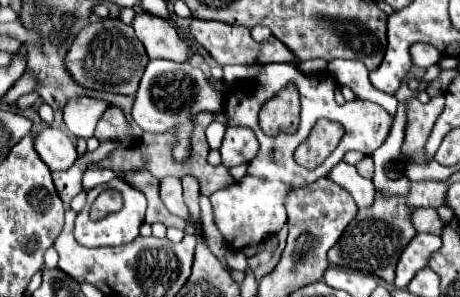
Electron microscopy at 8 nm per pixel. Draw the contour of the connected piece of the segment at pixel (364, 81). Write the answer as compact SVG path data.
M332 60L328 62L328 72L332 78L336 78L336 82L346 84L356 94L356 98L376 102L384 106L392 116L396 114L398 100L372 86L369 71L361 60Z

